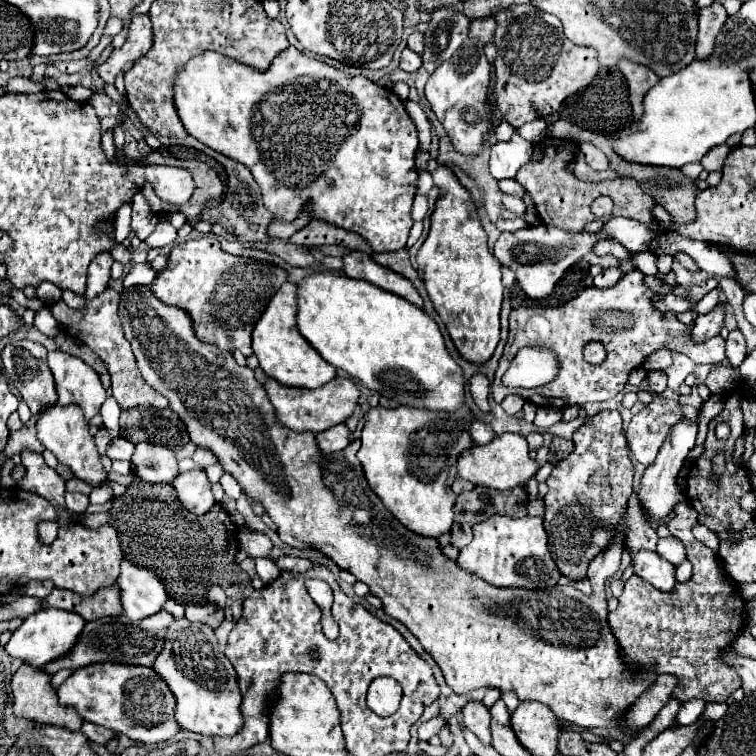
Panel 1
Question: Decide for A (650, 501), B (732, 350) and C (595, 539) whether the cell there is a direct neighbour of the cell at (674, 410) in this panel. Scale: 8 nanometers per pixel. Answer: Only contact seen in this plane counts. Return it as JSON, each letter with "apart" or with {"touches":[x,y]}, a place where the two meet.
{"A":{"touches":[664,443]},"B":"apart","C":{"touches":[626,440]}}

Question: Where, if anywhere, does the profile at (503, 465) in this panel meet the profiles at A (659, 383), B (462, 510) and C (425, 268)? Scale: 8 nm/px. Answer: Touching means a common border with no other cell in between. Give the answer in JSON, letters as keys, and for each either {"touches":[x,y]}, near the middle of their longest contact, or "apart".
{"A":"apart","B":{"touches":[499,489]},"C":"apart"}

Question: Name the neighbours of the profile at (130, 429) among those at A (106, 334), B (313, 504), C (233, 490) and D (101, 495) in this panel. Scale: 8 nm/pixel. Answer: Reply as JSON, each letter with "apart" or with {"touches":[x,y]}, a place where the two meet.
{"A":{"touches":[145,404]},"B":{"touches":[181,420]},"C":"apart","D":"apart"}

